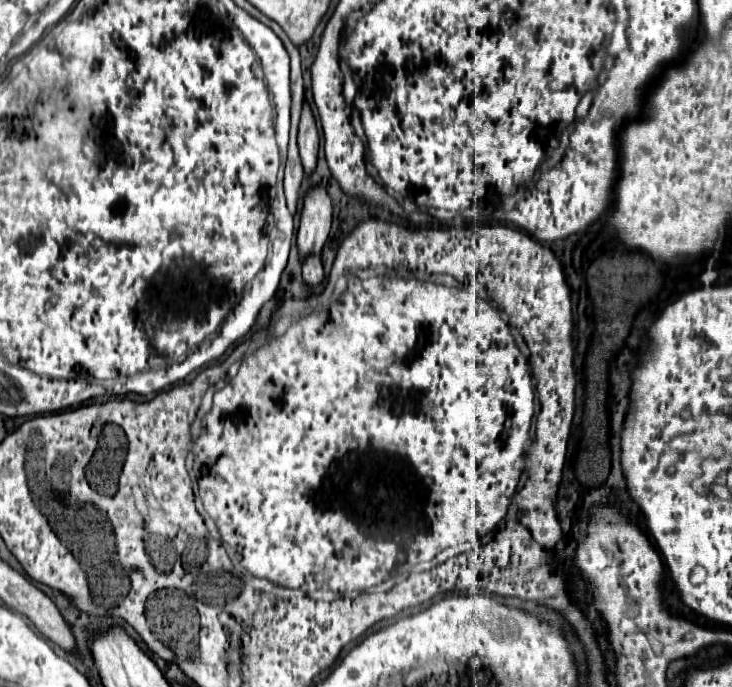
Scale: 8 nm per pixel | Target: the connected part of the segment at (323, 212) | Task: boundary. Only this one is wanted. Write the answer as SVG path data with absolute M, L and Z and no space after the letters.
M313 186L303 198L301 222L297 230L297 246L301 260L311 252L321 252L333 218L333 204L323 186Z

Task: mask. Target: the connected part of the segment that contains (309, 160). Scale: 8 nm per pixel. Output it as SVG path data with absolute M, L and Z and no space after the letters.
M303 102L303 112L301 112L301 122L299 122L299 152L303 160L305 172L313 172L317 164L317 148L319 148L319 134L315 126L313 112L307 102Z

